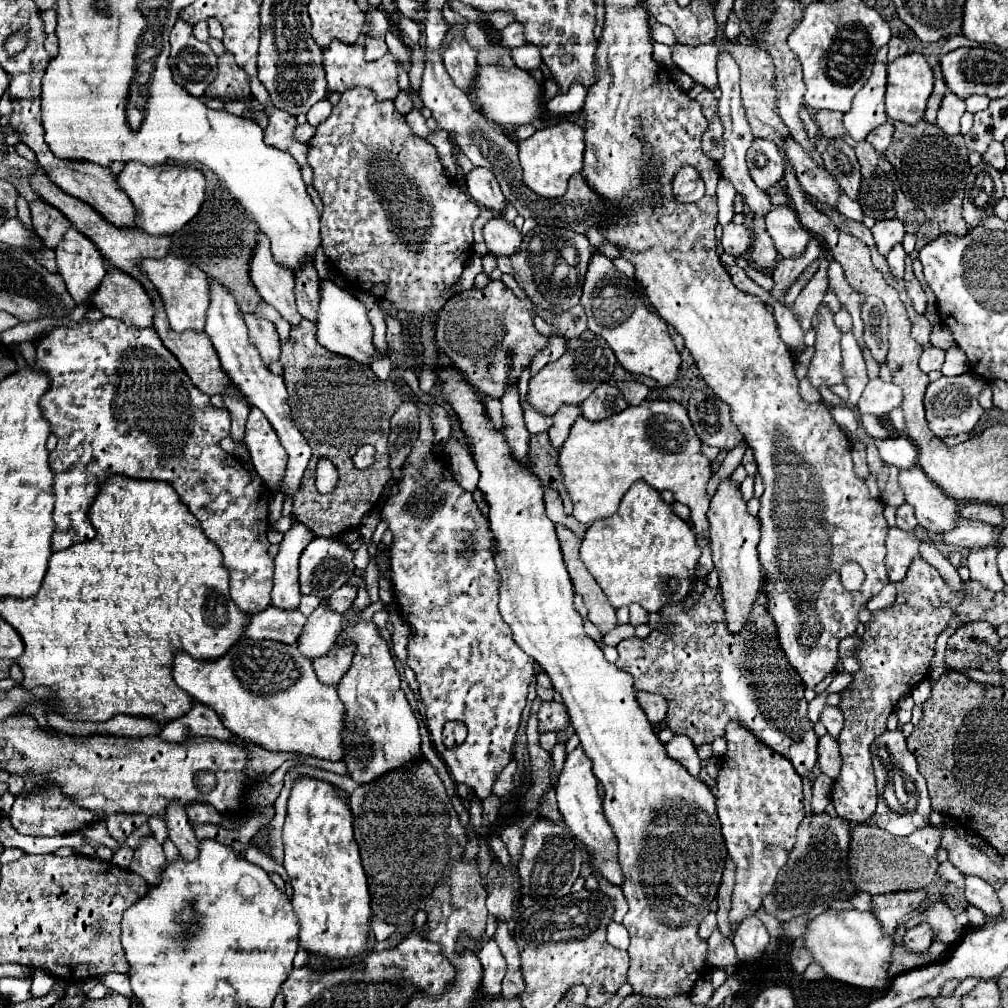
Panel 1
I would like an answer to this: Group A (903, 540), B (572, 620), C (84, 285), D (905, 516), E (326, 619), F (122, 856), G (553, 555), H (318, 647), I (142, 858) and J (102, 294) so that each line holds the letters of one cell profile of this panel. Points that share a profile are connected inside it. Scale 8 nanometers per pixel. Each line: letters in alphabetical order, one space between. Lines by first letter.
A
B G
C
D
E H
F
I
J

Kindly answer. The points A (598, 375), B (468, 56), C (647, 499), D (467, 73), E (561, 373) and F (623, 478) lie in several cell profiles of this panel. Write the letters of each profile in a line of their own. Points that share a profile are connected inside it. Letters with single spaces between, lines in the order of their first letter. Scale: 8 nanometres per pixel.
A E
B D
C
F

